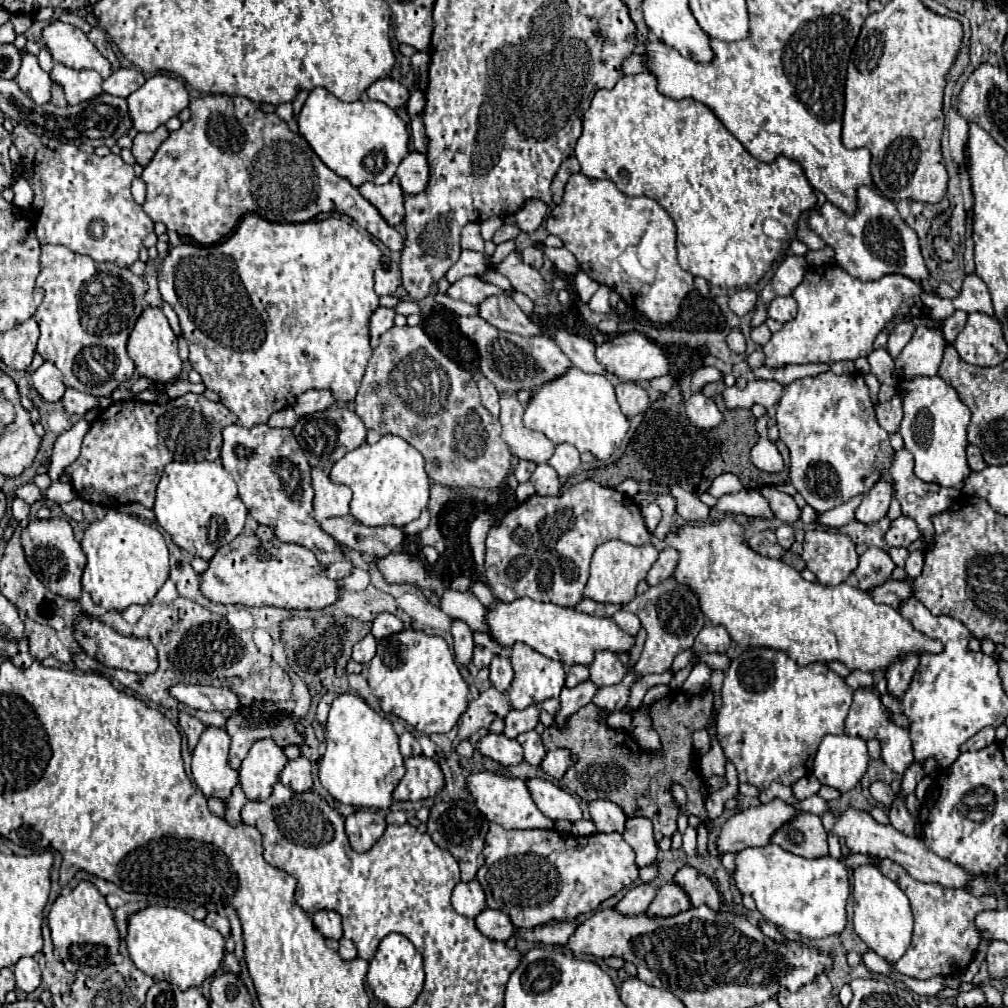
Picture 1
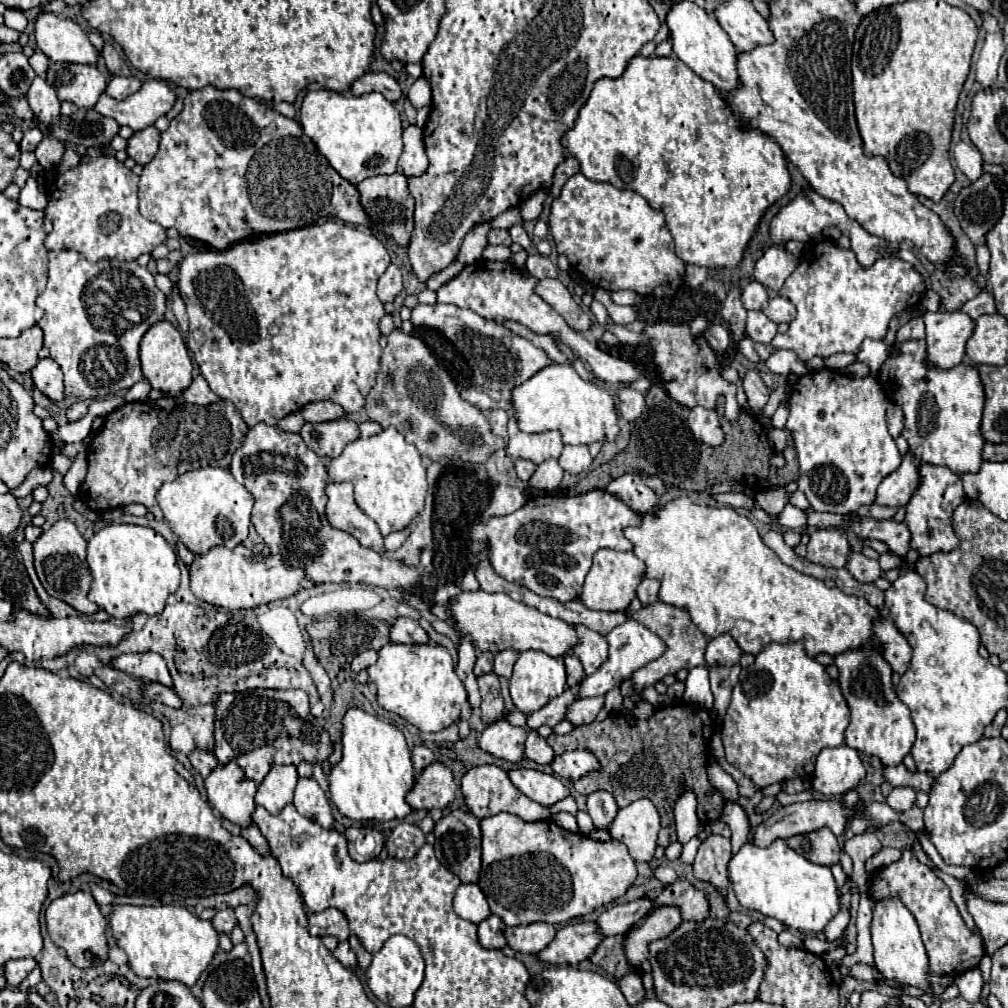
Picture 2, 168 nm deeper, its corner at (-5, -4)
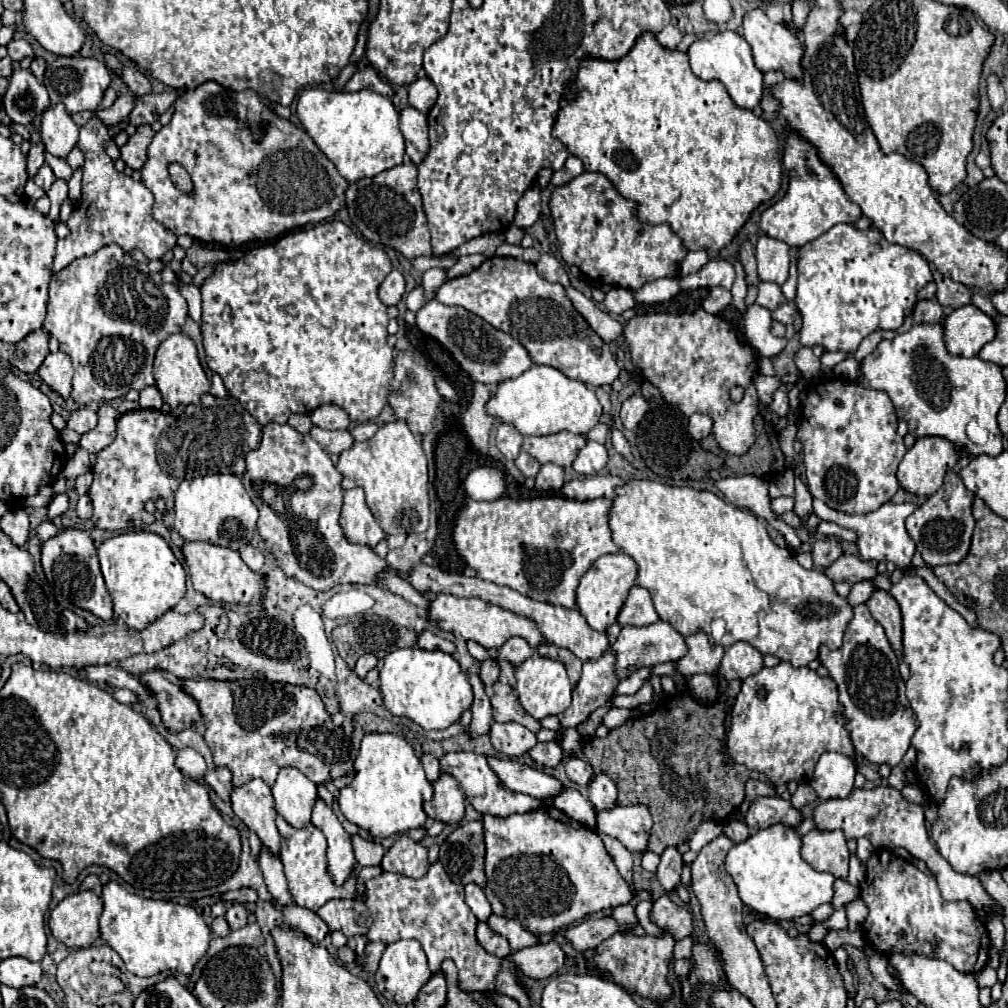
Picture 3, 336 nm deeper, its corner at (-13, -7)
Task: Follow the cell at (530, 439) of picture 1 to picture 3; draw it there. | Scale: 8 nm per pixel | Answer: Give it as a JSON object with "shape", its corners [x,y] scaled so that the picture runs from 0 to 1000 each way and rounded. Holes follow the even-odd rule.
{"shape":[[[554,429],[546,433],[520,433],[518,446],[530,452],[536,460],[550,458],[554,462],[565,462],[571,448],[581,440],[579,433],[567,429]]]}

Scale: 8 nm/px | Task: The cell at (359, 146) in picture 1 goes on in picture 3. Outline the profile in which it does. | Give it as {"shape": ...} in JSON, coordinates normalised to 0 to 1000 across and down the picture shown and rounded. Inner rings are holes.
{"shape":[[[308,87],[296,97],[296,117],[313,141],[313,145],[331,161],[335,171],[345,179],[357,179],[359,175],[373,175],[387,169],[401,159],[401,135],[397,131],[397,113],[389,99],[367,91],[337,91]]]}

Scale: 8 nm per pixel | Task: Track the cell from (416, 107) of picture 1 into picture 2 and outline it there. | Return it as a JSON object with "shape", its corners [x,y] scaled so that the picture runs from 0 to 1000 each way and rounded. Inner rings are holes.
{"shape":[[[421,76],[413,78],[405,90],[405,98],[409,102],[411,108],[419,108],[419,106],[427,106],[429,98],[427,98],[427,84]]]}

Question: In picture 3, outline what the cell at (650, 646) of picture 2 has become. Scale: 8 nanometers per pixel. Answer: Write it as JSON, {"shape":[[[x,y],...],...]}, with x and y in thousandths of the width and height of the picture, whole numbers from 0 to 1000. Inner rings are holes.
{"shape":[[[653,615],[651,619],[645,619],[645,621],[619,621],[615,625],[613,635],[607,639],[607,645],[611,649],[609,665],[611,665],[613,675],[621,675],[625,669],[633,667],[635,663],[645,663],[655,657],[669,657],[683,647],[677,629],[671,627],[665,619],[661,619],[657,615]]]}

